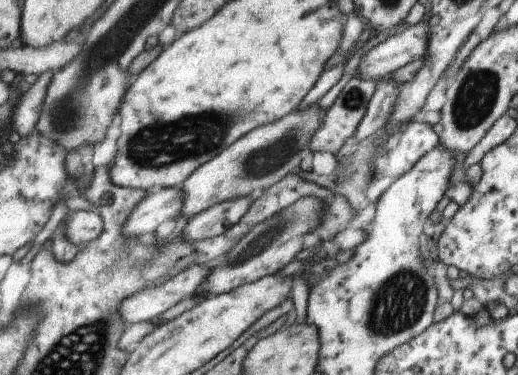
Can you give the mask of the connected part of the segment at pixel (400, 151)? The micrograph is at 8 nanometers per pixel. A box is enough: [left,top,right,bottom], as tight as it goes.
[374,118,441,180]

